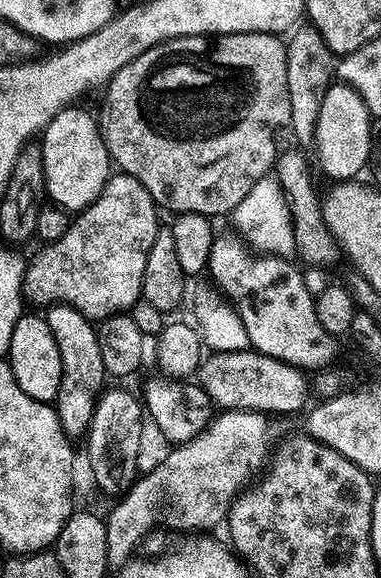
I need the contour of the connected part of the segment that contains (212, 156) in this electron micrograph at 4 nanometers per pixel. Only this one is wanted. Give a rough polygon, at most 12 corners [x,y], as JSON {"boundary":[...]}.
{"boundary":[[273,34],[170,38],[97,121],[156,207],[234,212],[291,121]]}

